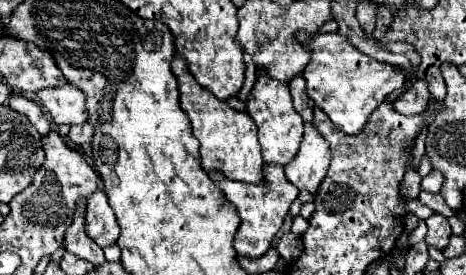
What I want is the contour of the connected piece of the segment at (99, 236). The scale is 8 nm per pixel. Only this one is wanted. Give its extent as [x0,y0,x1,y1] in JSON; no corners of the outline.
[85,189,119,247]

